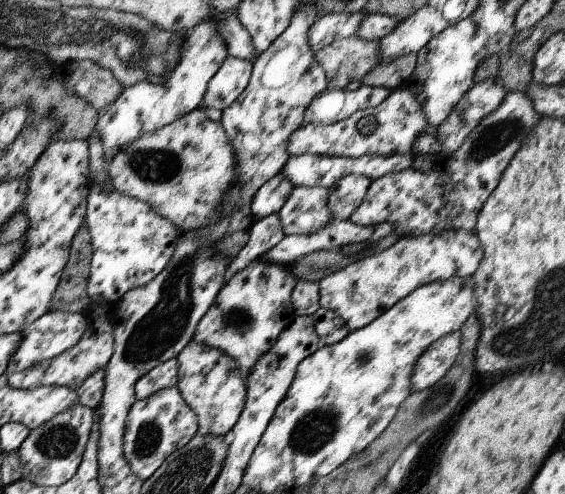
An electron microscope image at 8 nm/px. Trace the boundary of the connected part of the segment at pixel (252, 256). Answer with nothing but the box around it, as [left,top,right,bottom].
[229,212,287,276]

